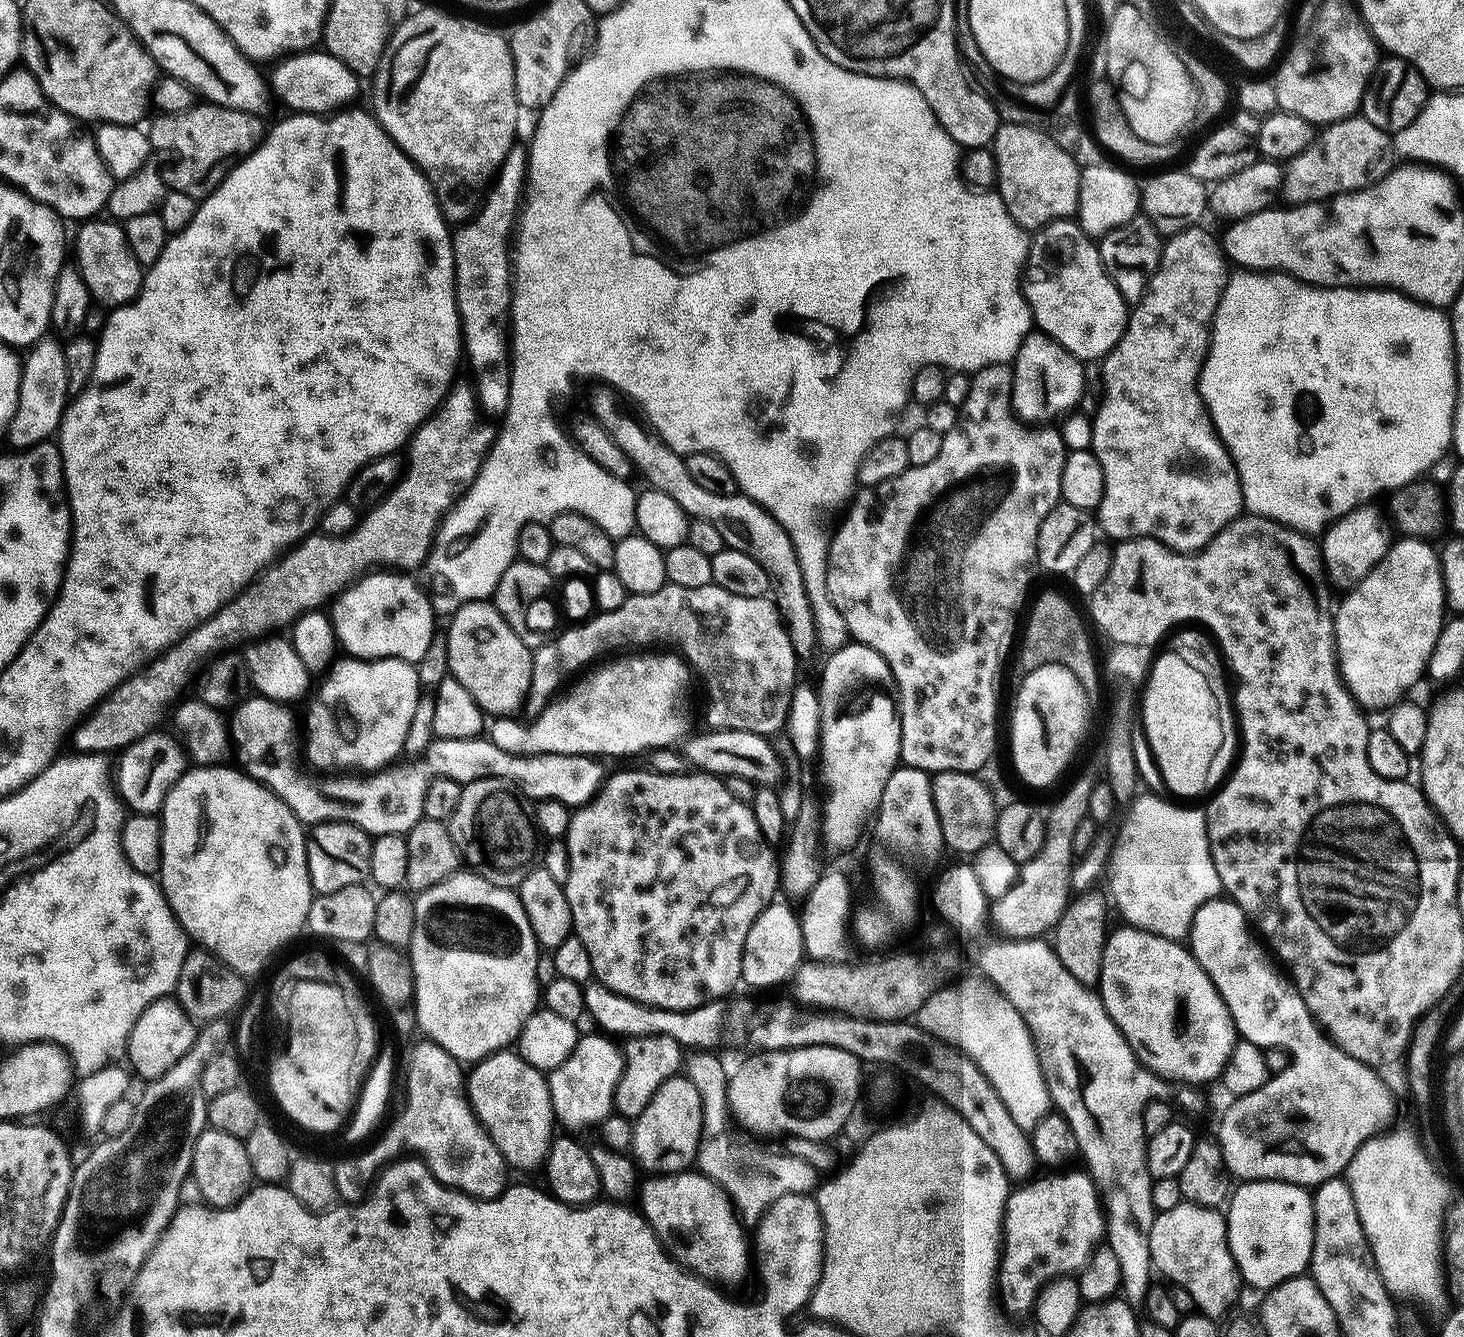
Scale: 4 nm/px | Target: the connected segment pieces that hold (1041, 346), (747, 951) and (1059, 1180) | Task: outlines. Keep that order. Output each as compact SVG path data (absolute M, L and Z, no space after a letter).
M1039 330L1029 332L1011 365L1012 410L1016 419L1028 426L1044 426L1052 422L1048 420L1067 417L1086 389L1080 359Z
M773 902L758 914L750 934L746 934L746 946L742 950L741 981L752 988L772 988L783 980L791 981L797 968L805 959L804 939L800 929L800 917L788 904Z
M1052 1170L1052 1171L1049 1171L1049 1172L1052 1172L1049 1174L1049 1176L1040 1176L1037 1178L1037 1180L1029 1179L1027 1182L1024 1182L1024 1183L1029 1182L1029 1184L1024 1184L1021 1186L1021 1188L1013 1187L1011 1189L1011 1191L1009 1191L1009 1193L1008 1193L1008 1200L1005 1201L1005 1203L1004 1203L1004 1220L1002 1223L1002 1247L1000 1249L1000 1262L998 1265L998 1271L996 1273L996 1284L998 1285L999 1303L1001 1300L1001 1302L1004 1303L1005 1310L1008 1311L1009 1314L1012 1316L1024 1316L1027 1314L1027 1312L1029 1315L1029 1313L1031 1313L1033 1311L1033 1309L1035 1309L1036 1298L1037 1298L1037 1296L1040 1295L1041 1288L1043 1288L1044 1285L1047 1284L1049 1281L1055 1280L1057 1278L1068 1278L1068 1277L1071 1277L1073 1274L1079 1273L1081 1271L1081 1269L1084 1268L1084 1266L1091 1259L1092 1253L1095 1252L1095 1250L1101 1246L1102 1241L1105 1239L1105 1236L1106 1236L1106 1211L1105 1211L1105 1208L1102 1203L1102 1193L1101 1193L1100 1189L1097 1188L1095 1182L1093 1182L1091 1176L1089 1176L1087 1171L1084 1171L1084 1170L1080 1170L1080 1172L1060 1172L1060 1171L1064 1171L1064 1170Z

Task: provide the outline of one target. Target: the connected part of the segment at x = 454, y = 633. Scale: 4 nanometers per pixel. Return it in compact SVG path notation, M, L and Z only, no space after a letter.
M471 600L469 604L463 604L456 612L453 612L448 624L448 638L446 645L448 648L448 671L451 676L466 690L470 690L470 698L478 702L480 711L492 718L504 718L515 708L519 709L524 703L524 697L528 694L530 686L530 674L532 673L532 653L531 647L527 648L525 637L518 635L498 614L496 605L483 600Z

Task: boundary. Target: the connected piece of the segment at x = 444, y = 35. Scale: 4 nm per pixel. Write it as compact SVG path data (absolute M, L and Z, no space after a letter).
M420 8L414 12L405 15L388 40L371 81L371 107L389 138L432 183L444 219L449 225L459 226L476 215L504 159L514 151L512 143L516 140L522 109L514 86L512 45L505 33L503 36L476 20L463 20L440 8Z

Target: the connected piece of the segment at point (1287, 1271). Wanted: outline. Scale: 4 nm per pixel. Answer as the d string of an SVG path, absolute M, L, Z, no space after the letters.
M1249 1180L1231 1193L1226 1204L1228 1245L1241 1281L1267 1290L1301 1275L1312 1262L1314 1210L1307 1187L1281 1180Z

